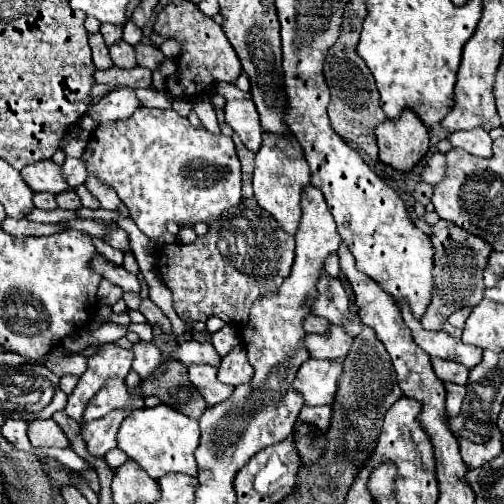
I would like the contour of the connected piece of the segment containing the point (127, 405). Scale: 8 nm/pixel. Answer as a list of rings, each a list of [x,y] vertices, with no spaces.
[[[110,379],[110,383],[106,383],[106,387],[102,387],[102,391],[94,395],[94,399],[90,399],[82,419],[92,421],[108,415],[114,409],[142,409],[142,407],[144,401],[140,397],[138,399],[130,397],[124,379]]]

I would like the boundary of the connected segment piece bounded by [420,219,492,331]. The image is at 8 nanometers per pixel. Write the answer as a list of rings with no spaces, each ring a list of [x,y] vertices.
[[[438,221],[432,227],[432,245],[436,249],[434,255],[434,297],[426,309],[426,315],[420,319],[422,327],[428,331],[440,331],[442,323],[462,307],[474,307],[484,297],[484,281],[482,271],[488,263],[488,255],[492,253],[490,245],[476,235],[456,227],[450,221]]]

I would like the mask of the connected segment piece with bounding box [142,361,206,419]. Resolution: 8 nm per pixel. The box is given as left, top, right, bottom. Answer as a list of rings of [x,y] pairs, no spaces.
[[[174,361],[168,365],[168,371],[160,375],[158,379],[146,379],[142,383],[144,395],[156,395],[160,401],[192,419],[198,419],[204,409],[206,401],[198,395],[198,391],[190,385],[186,365]]]

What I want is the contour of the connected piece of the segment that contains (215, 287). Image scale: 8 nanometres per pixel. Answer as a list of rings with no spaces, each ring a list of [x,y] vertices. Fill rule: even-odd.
[[[242,199],[242,213],[228,213],[212,223],[206,235],[194,243],[160,245],[158,271],[166,287],[172,291],[174,311],[186,323],[186,333],[192,325],[216,315],[226,323],[242,323],[248,319],[254,299],[276,291],[290,275],[294,261],[294,235],[286,235],[278,221],[262,211],[256,199]],[[224,241],[224,253],[218,243]]]

